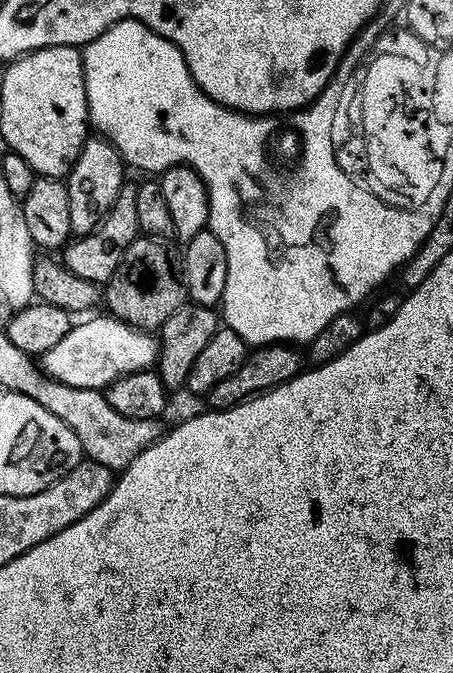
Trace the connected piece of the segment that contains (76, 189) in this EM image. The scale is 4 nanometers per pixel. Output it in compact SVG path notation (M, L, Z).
M96 134L84 141L82 150L66 177L73 233L91 233L103 222L110 206L114 206L114 198L118 190L126 183L124 171L126 171L126 165L120 158L120 151L112 145L111 140Z

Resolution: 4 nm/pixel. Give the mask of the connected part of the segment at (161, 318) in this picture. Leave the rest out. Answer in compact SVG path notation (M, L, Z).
M139 235L124 252L124 259L116 268L102 292L107 311L123 324L141 330L158 330L186 303L186 289L181 273L172 269L172 256L163 239Z

